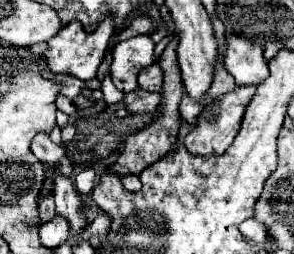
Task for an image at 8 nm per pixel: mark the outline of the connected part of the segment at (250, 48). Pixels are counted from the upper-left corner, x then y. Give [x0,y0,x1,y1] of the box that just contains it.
[225,33,269,85]

